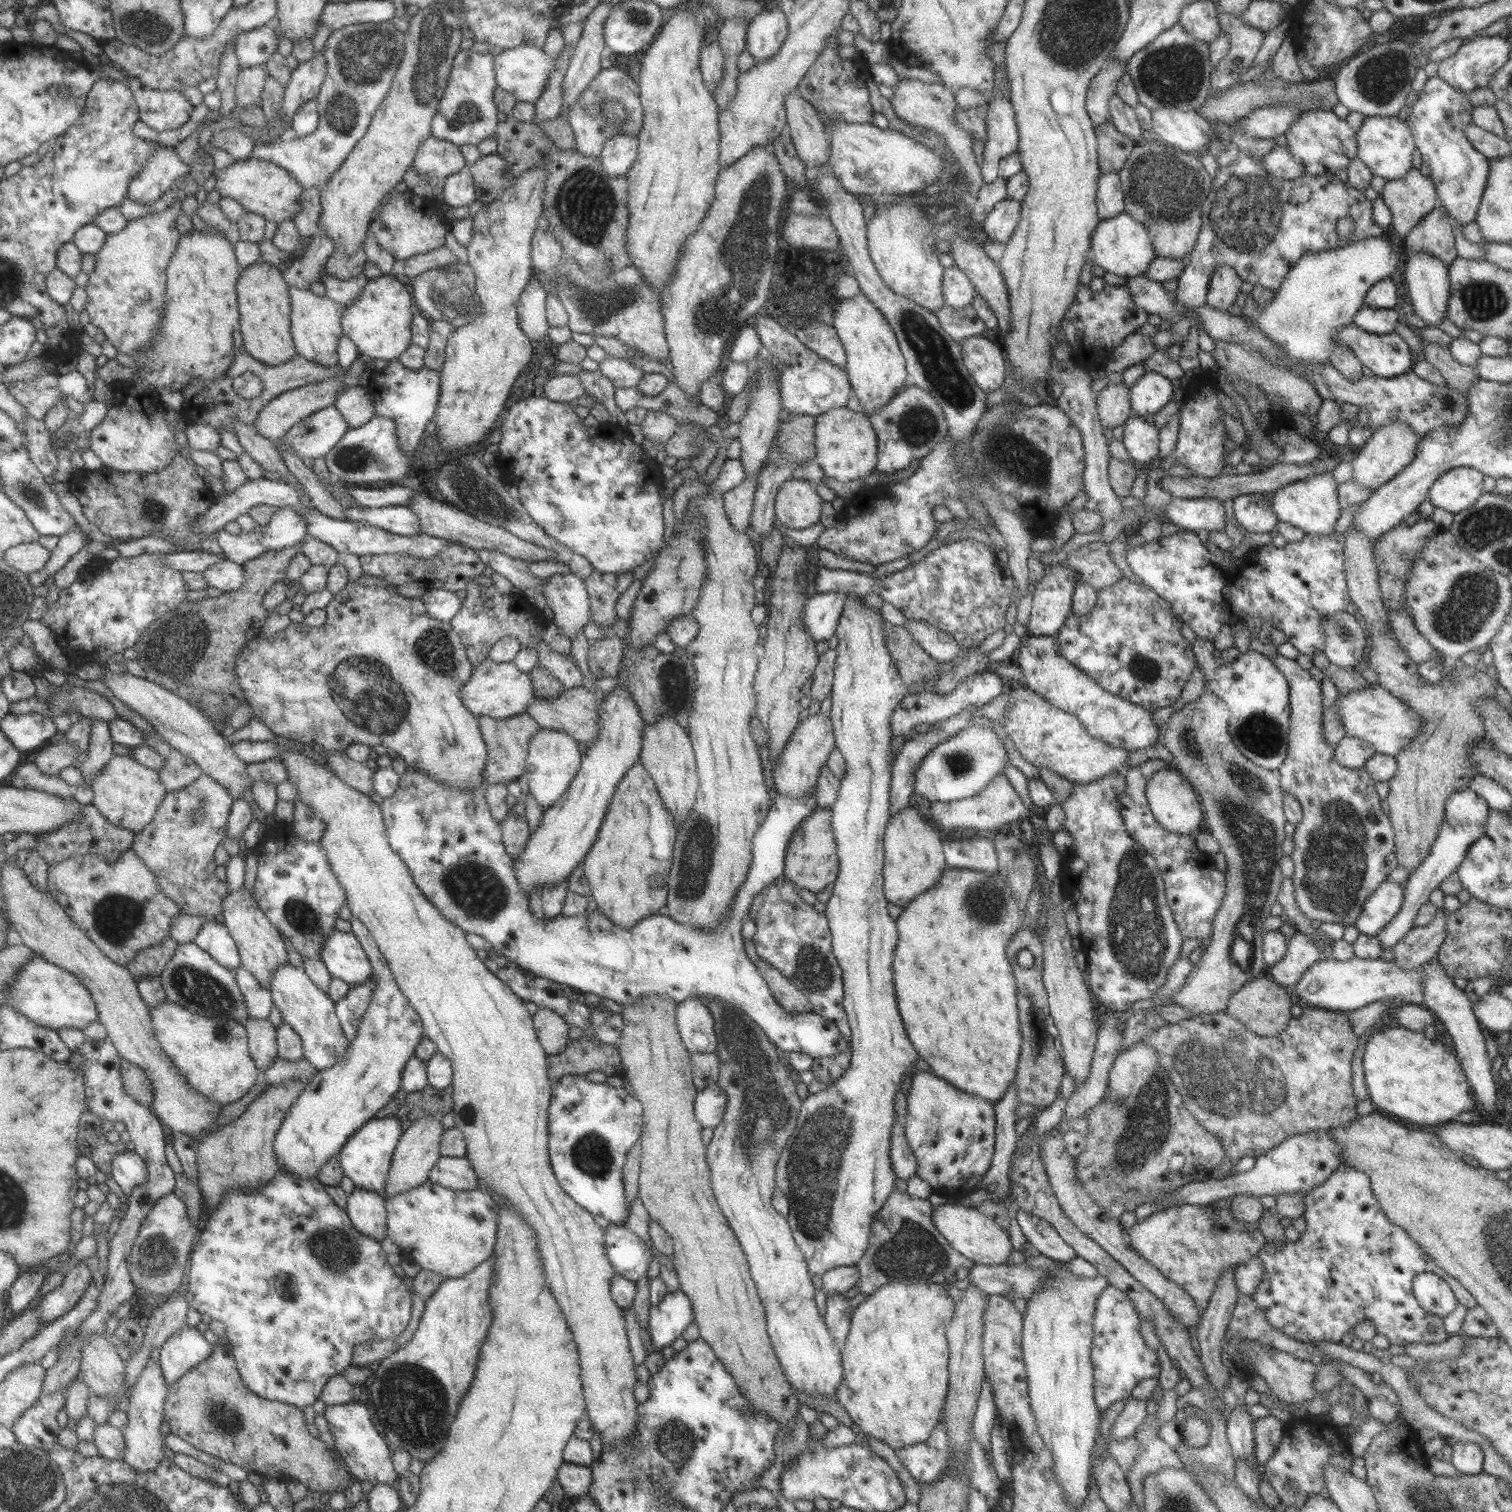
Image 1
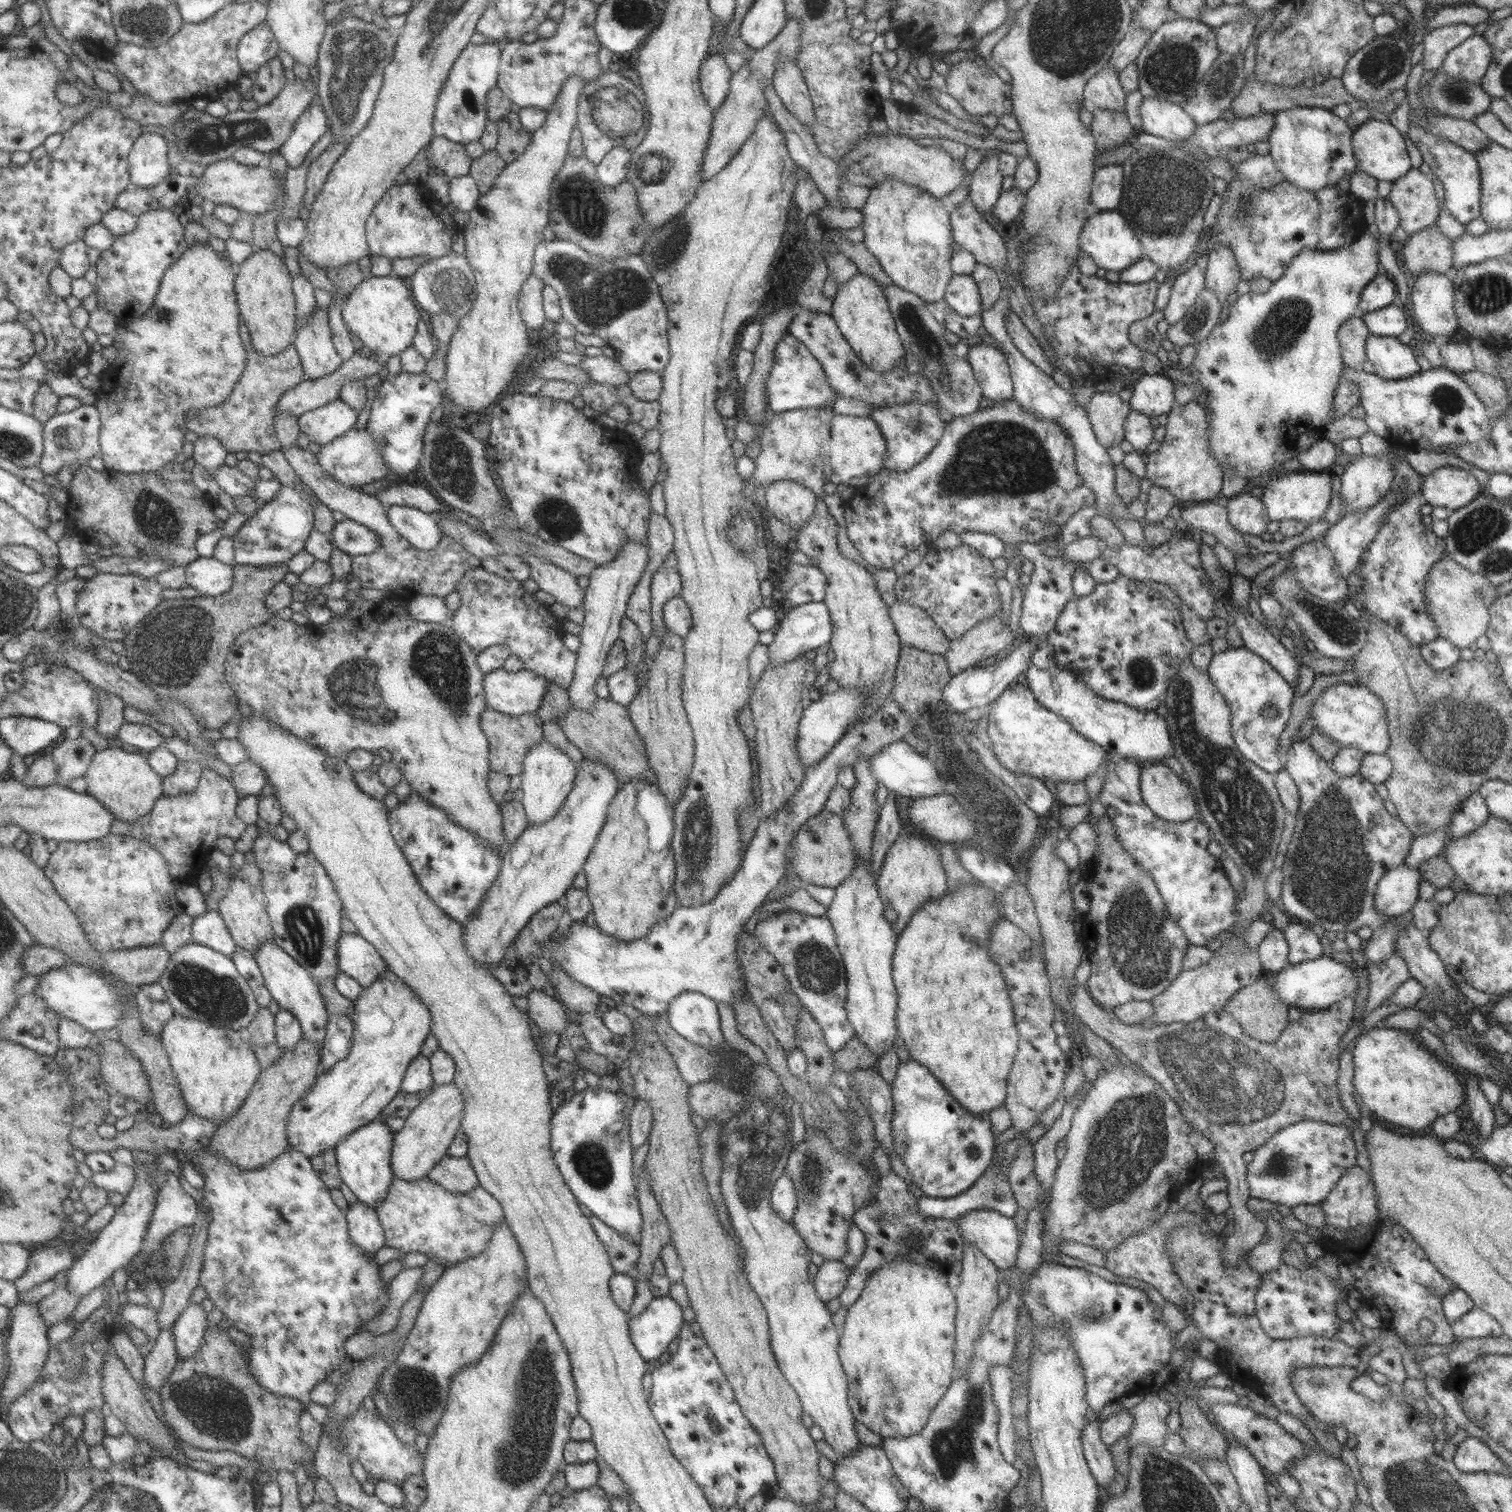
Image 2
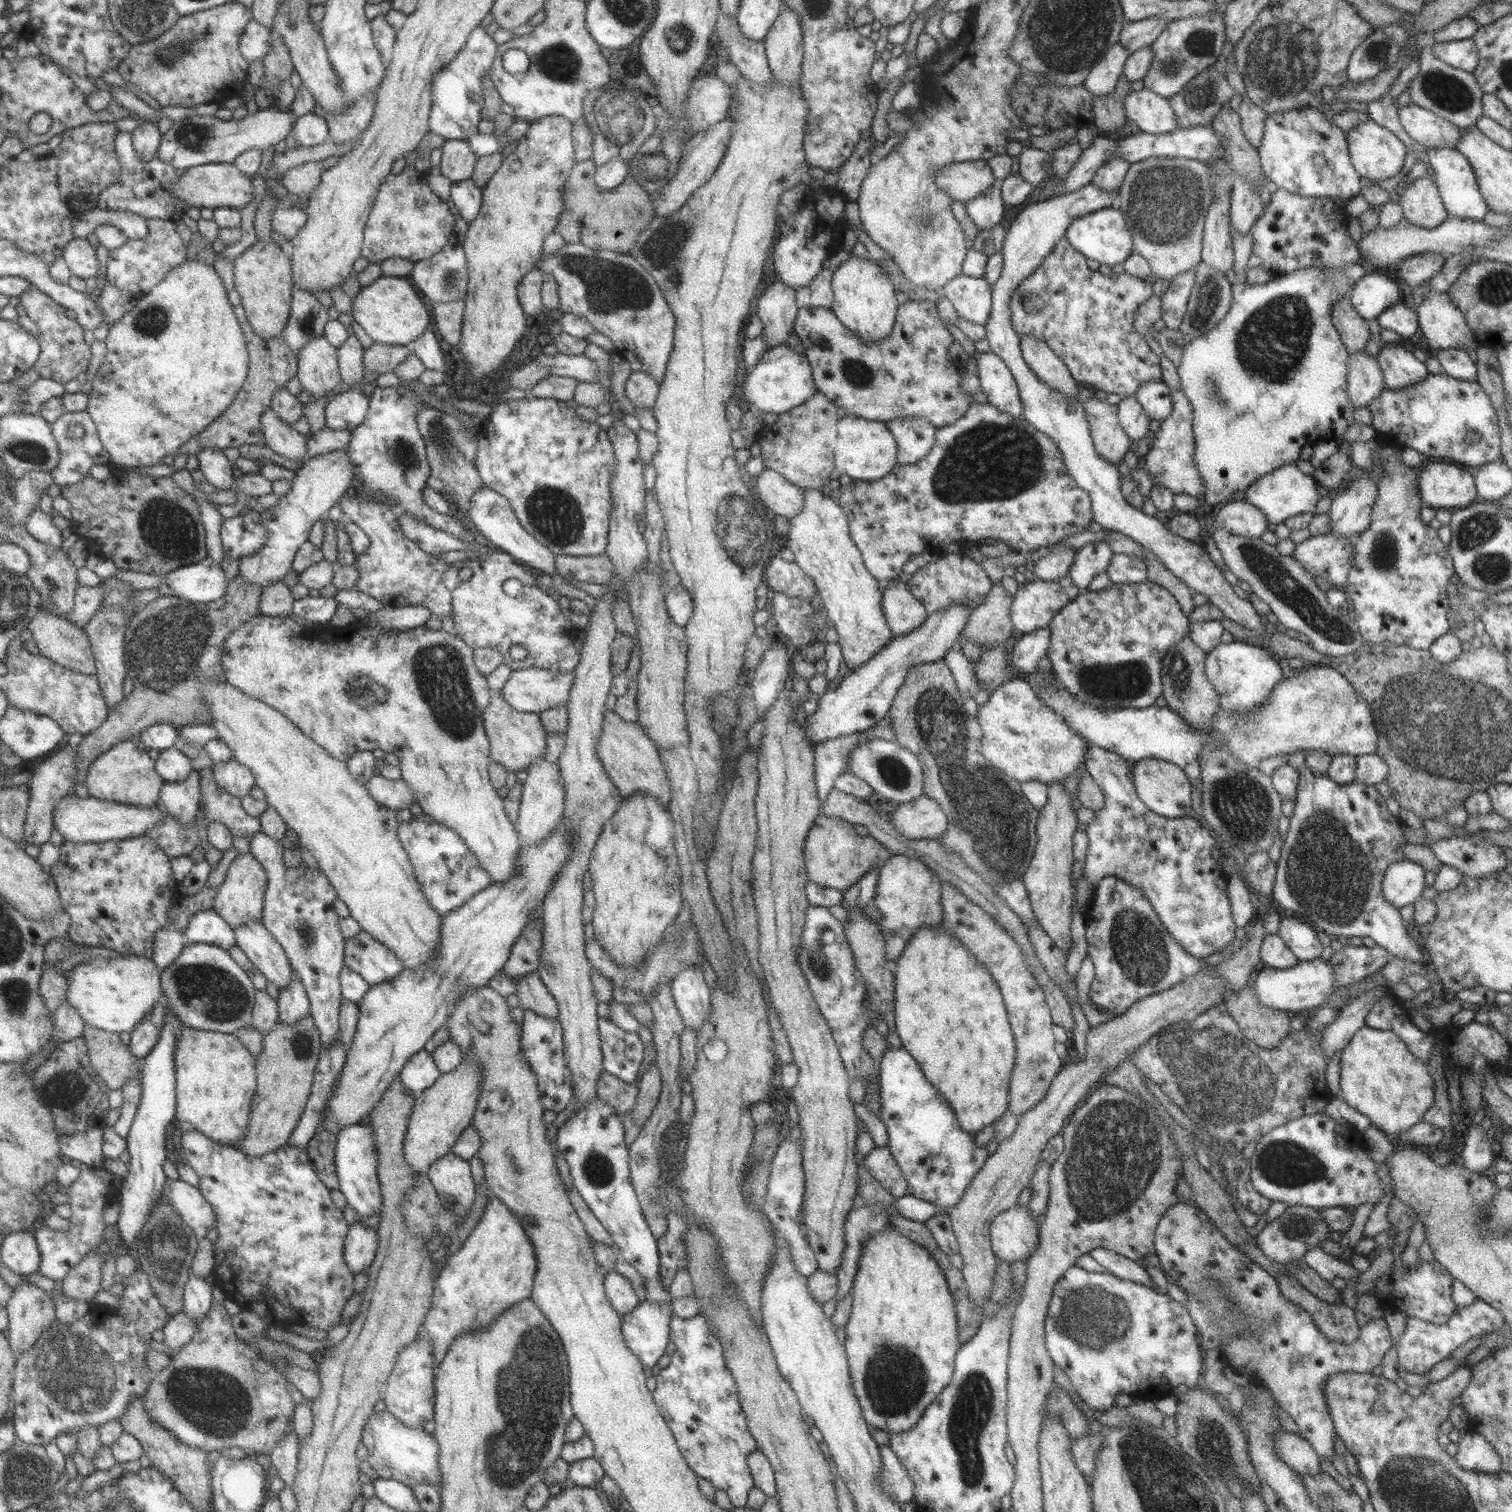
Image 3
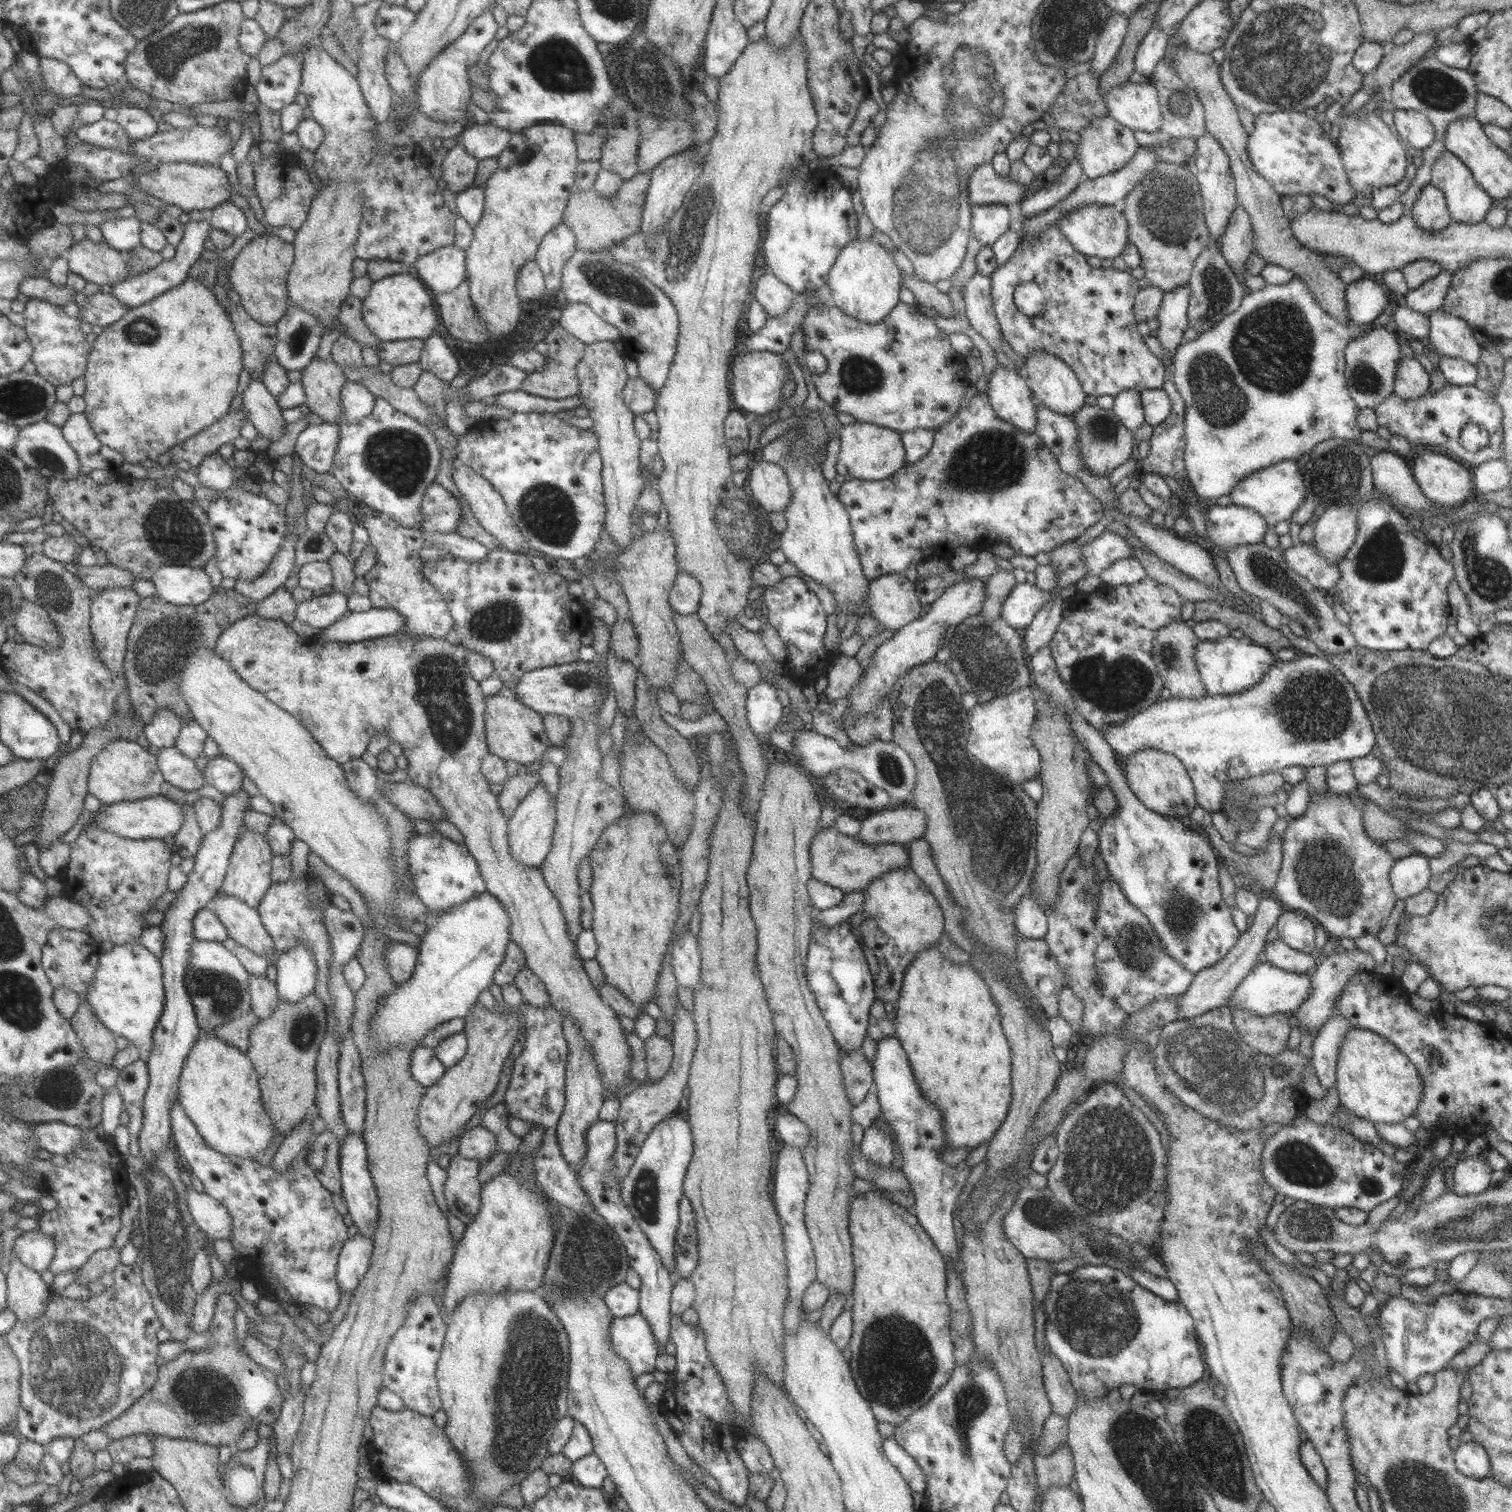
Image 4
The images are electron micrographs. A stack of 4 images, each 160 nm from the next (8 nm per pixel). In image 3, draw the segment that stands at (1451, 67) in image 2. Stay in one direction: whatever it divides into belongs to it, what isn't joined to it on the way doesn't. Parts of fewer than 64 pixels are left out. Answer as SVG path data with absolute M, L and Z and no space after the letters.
M1470 38L1437 42L1431 47L1435 58L1453 68L1472 73L1478 65L1478 50Z

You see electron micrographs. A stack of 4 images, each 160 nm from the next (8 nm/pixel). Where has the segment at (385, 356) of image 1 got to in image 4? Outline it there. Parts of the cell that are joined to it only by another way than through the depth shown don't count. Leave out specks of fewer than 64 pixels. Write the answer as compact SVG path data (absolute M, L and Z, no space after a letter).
M411 270L372 282L366 298L362 298L360 311L365 326L379 341L413 338L423 341L434 333L432 328L437 324L437 312L433 308L433 300Z

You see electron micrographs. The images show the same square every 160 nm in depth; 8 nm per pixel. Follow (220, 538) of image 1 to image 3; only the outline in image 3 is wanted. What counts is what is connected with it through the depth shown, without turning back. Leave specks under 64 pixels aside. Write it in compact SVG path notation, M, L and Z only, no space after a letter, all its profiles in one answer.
M345 449L332 450L304 460L294 472L287 493L278 498L274 506L260 509L261 526L265 529L265 544L253 555L238 560L238 574L246 583L257 583L267 586L269 583L281 581L292 569L292 560L300 544L308 540L312 524L323 518L338 500L343 491L355 486L354 464L350 461Z

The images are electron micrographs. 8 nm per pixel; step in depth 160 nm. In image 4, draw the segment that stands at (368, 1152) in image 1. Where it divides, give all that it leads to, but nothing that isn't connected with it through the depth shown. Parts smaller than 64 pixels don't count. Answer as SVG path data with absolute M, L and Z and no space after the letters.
M347 1134L339 1148L340 1194L344 1198L349 1216L357 1228L357 1233L367 1240L372 1240L375 1228L377 1228L378 1196L366 1159L366 1144L362 1136Z

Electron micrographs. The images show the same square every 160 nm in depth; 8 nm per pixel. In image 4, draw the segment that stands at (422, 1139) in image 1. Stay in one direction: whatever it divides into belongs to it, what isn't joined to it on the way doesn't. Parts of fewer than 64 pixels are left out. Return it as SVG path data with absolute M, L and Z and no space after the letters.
M476 1001L464 1018L466 1053L457 1064L445 1069L436 1084L425 1089L417 1107L417 1129L427 1147L438 1147L446 1140L453 1140L459 1130L477 1113L477 1108L485 1104L494 1092L503 1062L509 1055L518 1033L517 1017L509 1015L509 1005L501 1007L507 1015L491 1013Z

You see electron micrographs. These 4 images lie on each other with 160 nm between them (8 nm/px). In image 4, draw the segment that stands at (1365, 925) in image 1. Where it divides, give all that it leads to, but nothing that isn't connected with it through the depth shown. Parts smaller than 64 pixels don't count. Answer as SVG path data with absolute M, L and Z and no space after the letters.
M1418 853L1396 859L1388 879L1393 895L1404 901L1427 889L1430 876L1428 857Z

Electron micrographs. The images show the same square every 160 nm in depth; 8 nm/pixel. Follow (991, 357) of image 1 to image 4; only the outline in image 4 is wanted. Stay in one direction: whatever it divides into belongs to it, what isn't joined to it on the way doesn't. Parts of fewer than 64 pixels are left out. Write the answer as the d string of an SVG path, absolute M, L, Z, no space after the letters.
M997 364L986 380L985 393L998 418L1033 433L1037 409L1028 384L1017 370Z

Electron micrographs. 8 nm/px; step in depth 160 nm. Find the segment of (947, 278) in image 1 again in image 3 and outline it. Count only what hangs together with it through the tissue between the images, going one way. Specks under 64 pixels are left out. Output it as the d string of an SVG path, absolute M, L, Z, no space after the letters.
M959 275L939 292L953 305L958 316L982 329L991 308L990 286L982 277Z

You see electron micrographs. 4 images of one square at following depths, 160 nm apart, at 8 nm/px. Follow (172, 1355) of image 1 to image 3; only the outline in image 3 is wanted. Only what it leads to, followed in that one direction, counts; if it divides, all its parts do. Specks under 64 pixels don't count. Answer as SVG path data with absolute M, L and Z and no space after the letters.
M189 1275L188 1282L184 1284L182 1313L199 1322L211 1306L211 1289L205 1283L205 1278Z

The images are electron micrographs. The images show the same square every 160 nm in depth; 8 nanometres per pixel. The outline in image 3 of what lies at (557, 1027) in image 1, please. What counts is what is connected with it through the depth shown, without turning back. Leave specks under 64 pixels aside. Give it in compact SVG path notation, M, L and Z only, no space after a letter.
M536 971L529 972L517 981L518 1006L545 1018L558 1018L558 1006L548 988L539 980Z

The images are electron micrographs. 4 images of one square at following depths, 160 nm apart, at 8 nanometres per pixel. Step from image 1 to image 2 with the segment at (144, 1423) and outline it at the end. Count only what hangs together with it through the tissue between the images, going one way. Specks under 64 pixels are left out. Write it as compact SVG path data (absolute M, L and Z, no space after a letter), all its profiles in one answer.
M164 1328L159 1331L156 1341L150 1345L149 1352L143 1359L142 1384L158 1391L177 1362L172 1332L170 1328Z

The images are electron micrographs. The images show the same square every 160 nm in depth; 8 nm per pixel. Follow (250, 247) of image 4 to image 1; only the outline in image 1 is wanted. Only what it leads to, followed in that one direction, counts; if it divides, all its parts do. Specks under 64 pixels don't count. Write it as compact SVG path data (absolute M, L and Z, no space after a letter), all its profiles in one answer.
M257 262L239 274L236 285L238 330L244 349L267 366L279 366L296 354L290 335L290 300L288 285L275 267Z

